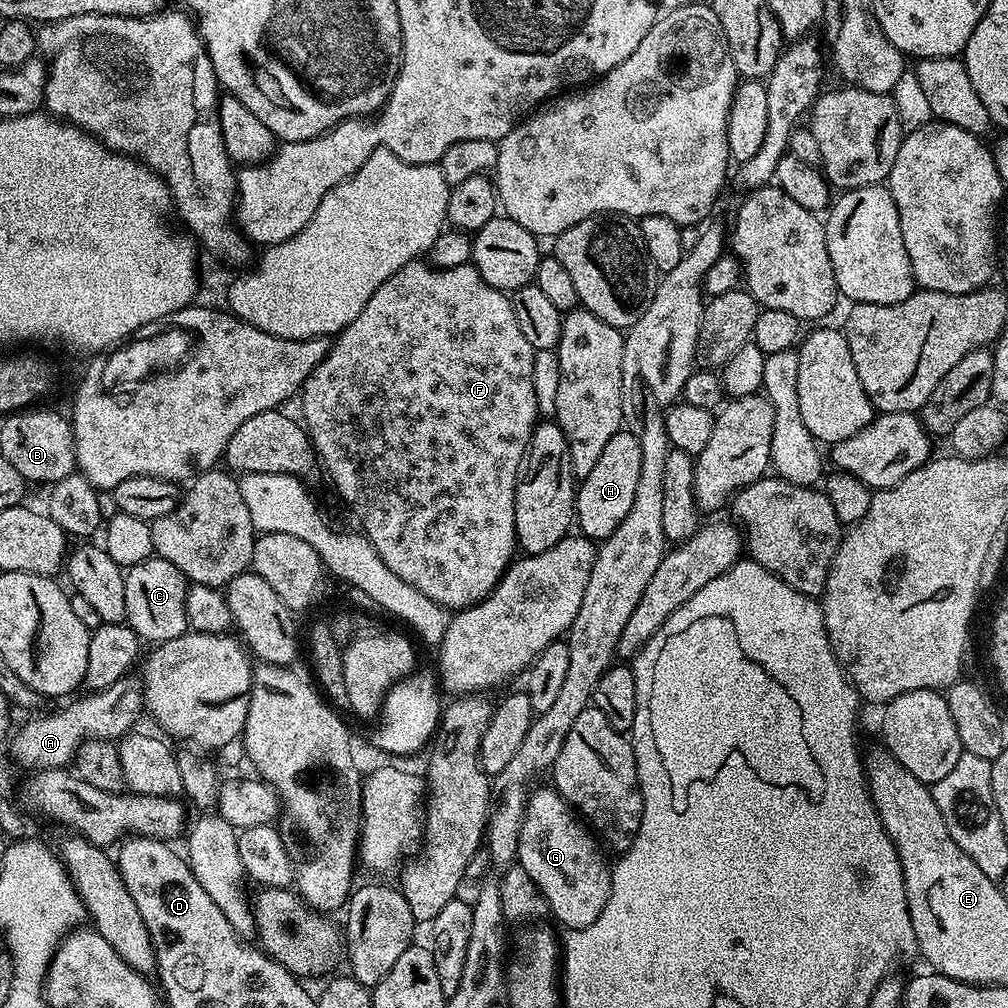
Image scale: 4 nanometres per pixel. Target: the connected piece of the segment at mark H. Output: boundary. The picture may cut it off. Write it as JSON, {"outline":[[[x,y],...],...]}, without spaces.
{"outline":[[[621,430],[606,442],[598,463],[588,476],[579,481],[576,489],[575,523],[579,531],[593,542],[602,542],[618,526],[622,526],[622,518],[630,514],[630,506],[634,506],[634,490],[638,490],[638,473],[642,471],[642,446],[638,446],[638,438],[627,430]]]}

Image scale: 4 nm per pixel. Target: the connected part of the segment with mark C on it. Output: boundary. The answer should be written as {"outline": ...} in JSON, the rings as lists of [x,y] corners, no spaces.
{"outline":[[[154,554],[146,562],[127,569],[124,573],[126,586],[126,623],[136,631],[141,641],[163,642],[183,636],[189,631],[186,618],[186,594],[190,581],[178,566]]]}

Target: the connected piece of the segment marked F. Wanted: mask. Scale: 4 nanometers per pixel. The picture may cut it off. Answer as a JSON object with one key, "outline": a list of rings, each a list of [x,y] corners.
{"outline":[[[423,259],[412,260],[398,270],[374,294],[370,302],[362,306],[362,314],[350,322],[331,341],[326,358],[314,366],[298,393],[300,408],[304,411],[302,423],[312,441],[319,463],[324,463],[328,476],[340,496],[352,507],[360,519],[363,535],[378,550],[382,562],[402,578],[410,582],[414,590],[422,590],[426,598],[438,602],[446,610],[468,608],[485,600],[513,563],[518,552],[514,498],[516,482],[522,471],[524,457],[528,455],[528,443],[538,423],[538,409],[534,394],[534,358],[537,351],[526,342],[518,318],[514,318],[514,306],[505,293],[487,284],[478,274],[476,265],[469,262],[453,268],[437,268]]]}

